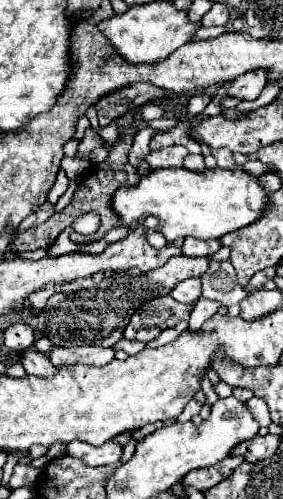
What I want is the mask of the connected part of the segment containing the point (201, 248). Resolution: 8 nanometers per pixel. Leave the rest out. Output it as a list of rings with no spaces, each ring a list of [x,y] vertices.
[[[185,238],[183,242],[183,254],[185,256],[209,256],[221,248],[219,240],[195,240]]]

